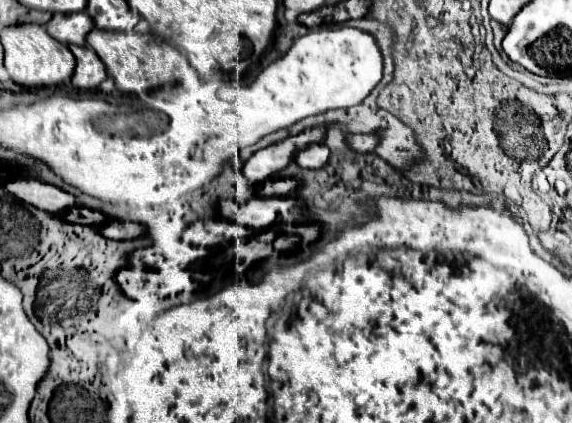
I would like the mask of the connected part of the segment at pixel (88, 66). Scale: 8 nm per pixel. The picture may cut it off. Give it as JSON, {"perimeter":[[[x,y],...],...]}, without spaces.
{"perimeter":[[[68,46],[72,54],[76,56],[76,70],[72,76],[72,86],[82,88],[82,90],[92,90],[96,88],[108,74],[106,66],[98,58],[98,54],[86,46]]]}

